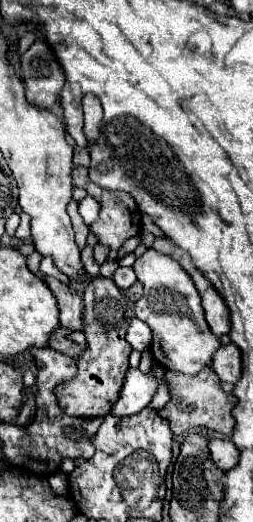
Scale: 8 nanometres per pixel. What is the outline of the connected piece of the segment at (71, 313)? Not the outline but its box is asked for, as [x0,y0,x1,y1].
[43,276,83,330]

